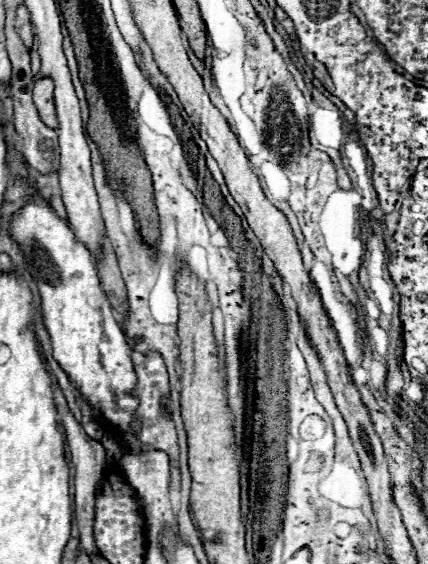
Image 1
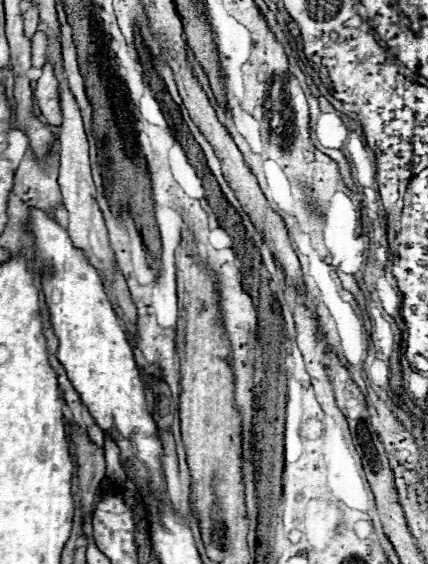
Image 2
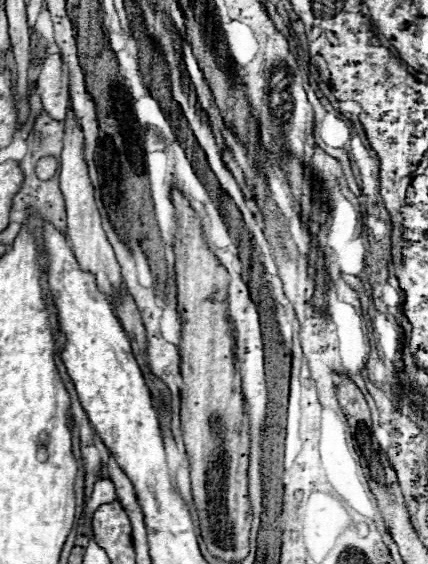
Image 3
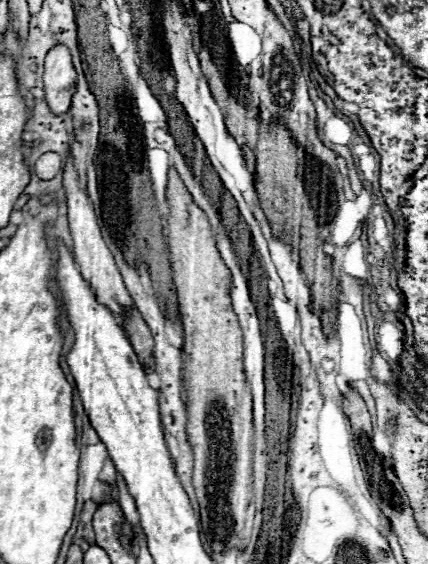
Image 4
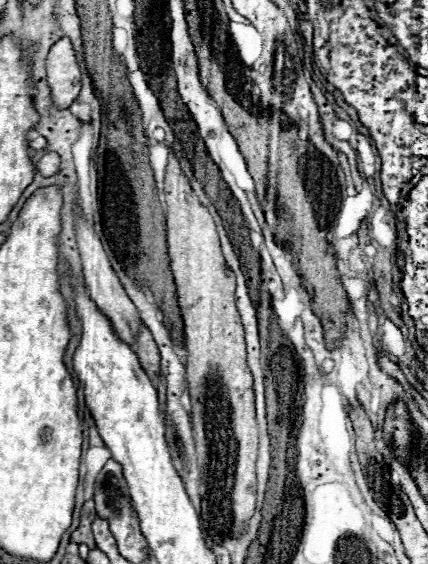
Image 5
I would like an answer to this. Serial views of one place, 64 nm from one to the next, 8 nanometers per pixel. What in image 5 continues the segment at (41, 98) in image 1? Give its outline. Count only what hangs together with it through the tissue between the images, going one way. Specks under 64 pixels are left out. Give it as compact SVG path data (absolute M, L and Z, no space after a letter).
M60 38L50 48L50 54L46 58L46 80L56 108L64 110L78 98L80 68L68 38Z

